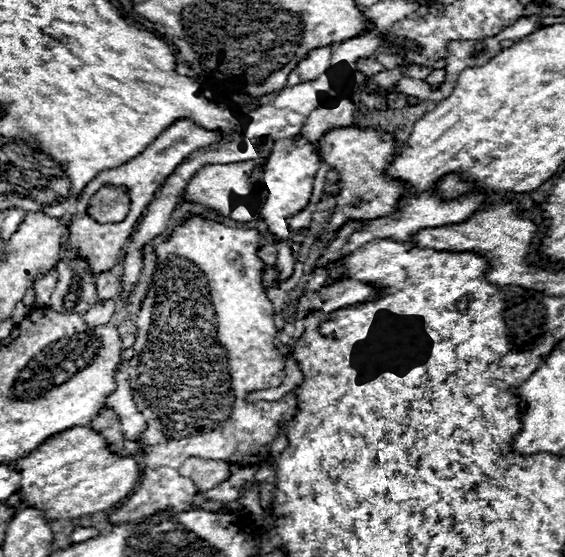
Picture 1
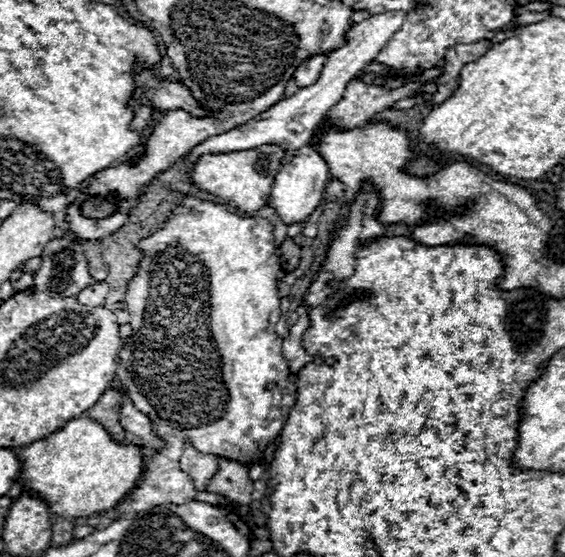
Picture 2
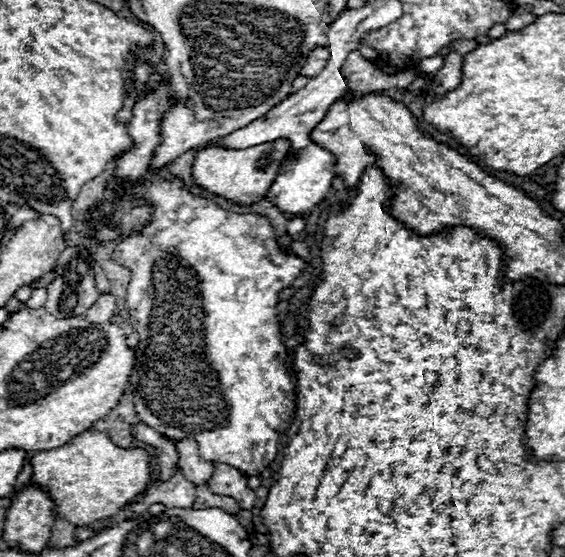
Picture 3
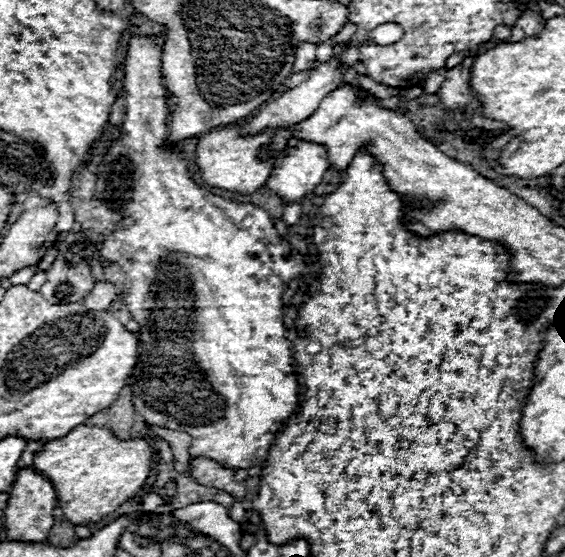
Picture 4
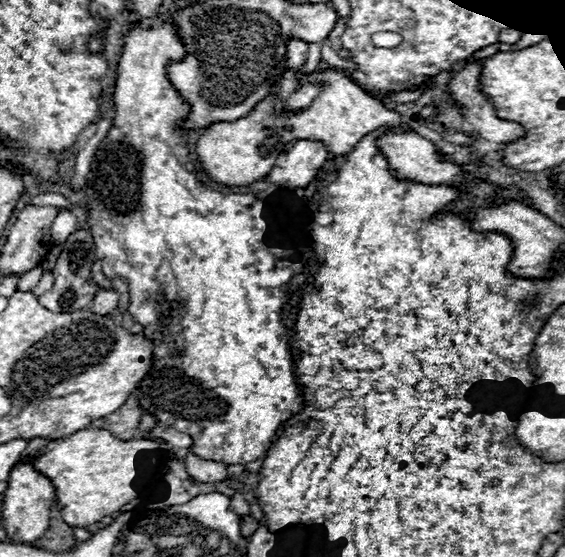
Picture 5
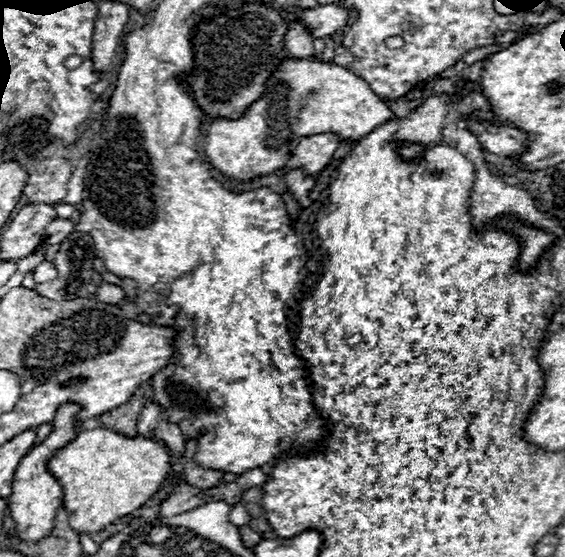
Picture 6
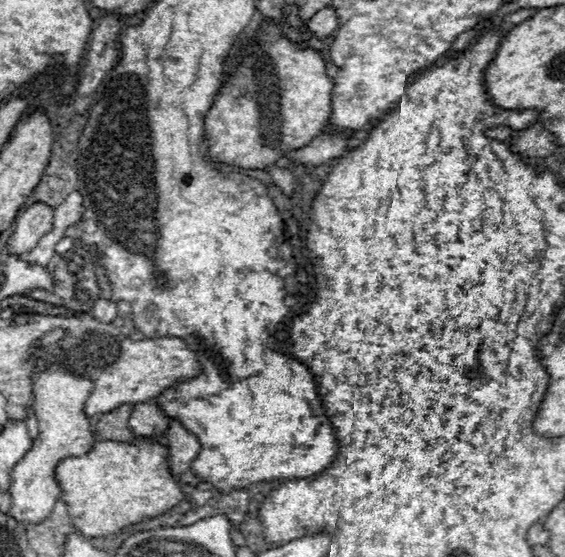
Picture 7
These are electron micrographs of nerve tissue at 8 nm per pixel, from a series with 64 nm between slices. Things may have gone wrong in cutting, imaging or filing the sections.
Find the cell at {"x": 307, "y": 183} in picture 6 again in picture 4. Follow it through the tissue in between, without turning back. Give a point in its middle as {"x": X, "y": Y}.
{"x": 293, "y": 212}

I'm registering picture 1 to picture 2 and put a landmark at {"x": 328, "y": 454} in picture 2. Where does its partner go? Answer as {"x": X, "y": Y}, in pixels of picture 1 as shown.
{"x": 335, "y": 457}

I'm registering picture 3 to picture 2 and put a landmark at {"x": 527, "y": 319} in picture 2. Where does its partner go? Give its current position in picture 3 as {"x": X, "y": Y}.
{"x": 533, "y": 311}

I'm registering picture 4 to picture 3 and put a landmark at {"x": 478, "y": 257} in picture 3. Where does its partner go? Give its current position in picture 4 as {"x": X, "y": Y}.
{"x": 478, "y": 264}

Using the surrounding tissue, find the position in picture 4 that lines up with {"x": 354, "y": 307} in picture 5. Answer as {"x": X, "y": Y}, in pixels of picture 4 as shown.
{"x": 358, "y": 308}

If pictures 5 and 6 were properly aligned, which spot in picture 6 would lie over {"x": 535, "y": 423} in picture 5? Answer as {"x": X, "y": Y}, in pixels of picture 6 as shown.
{"x": 540, "y": 419}

